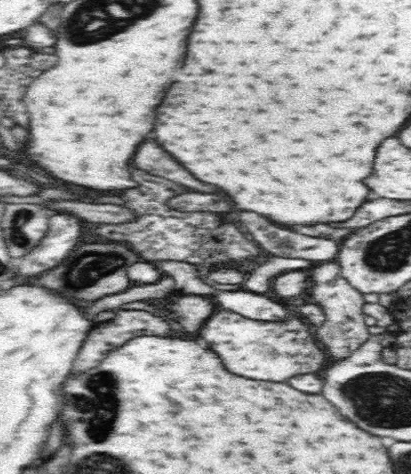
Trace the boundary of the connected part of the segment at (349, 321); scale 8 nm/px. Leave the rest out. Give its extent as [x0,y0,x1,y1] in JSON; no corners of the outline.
[311,262,369,362]

